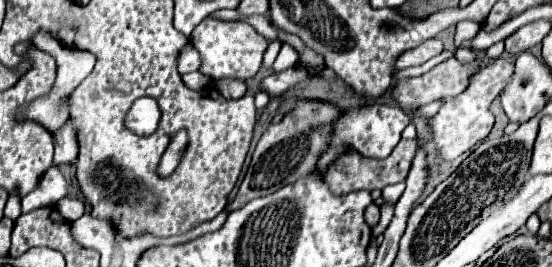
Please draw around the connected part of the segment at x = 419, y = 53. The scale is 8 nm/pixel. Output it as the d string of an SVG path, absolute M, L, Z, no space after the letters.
M431 38L431 40L423 42L421 46L417 46L417 48L413 48L413 50L407 50L405 54L401 54L395 64L397 64L399 70L401 70L401 68L407 68L407 66L417 66L417 64L423 64L423 62L427 62L429 58L437 56L439 52L443 52L443 42L437 40L437 38Z

